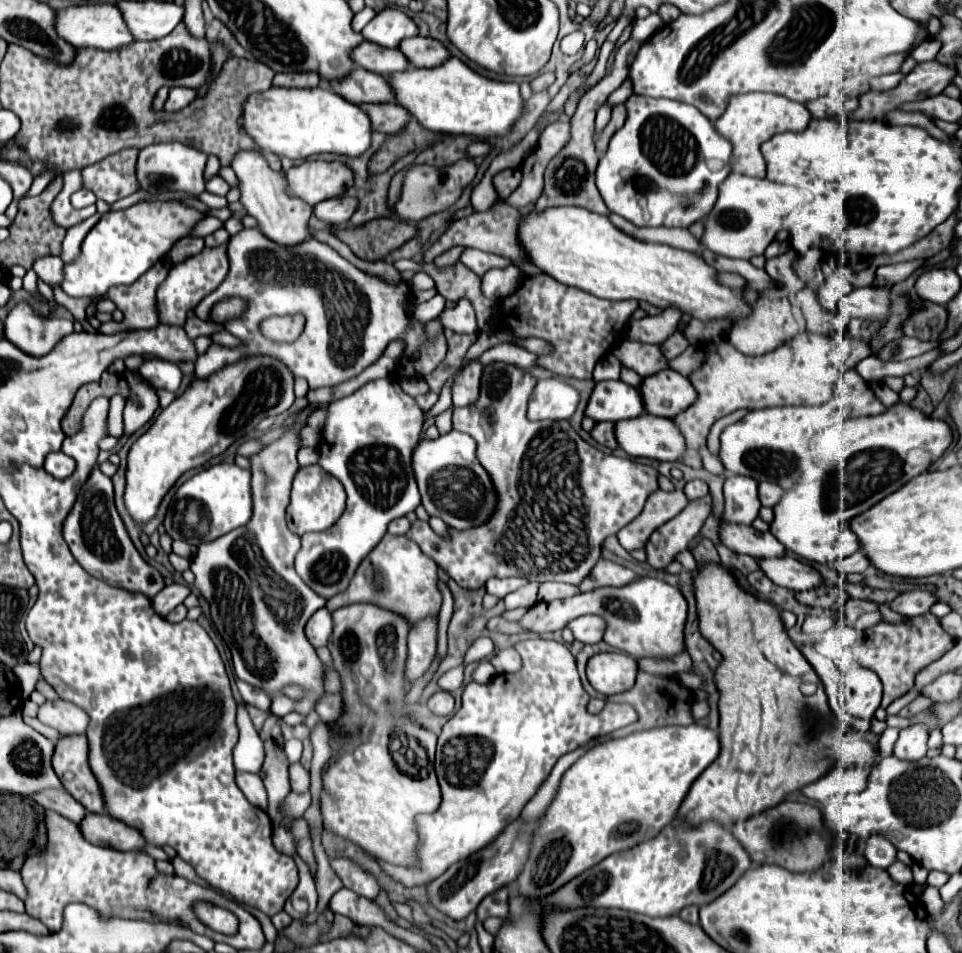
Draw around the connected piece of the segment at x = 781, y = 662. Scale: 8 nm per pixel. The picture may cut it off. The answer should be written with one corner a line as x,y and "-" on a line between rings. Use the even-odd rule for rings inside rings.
716,562
698,564
694,596
700,632
722,654
722,662
714,672
714,684
720,692
720,754
692,784
678,818
690,826
704,820
730,826
780,804
786,794
816,782
834,768
834,760
840,766
878,762
878,736
856,732
838,722
826,704
826,692
816,670
790,640
772,602
744,590
736,576
-
802,680
816,682
818,690
810,696
802,694

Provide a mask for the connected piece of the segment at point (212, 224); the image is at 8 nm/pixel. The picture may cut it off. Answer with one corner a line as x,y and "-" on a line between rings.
206,216
198,226
196,226
196,230
194,230
194,236
208,236
210,232
214,232
214,230
218,230
218,228
222,228
224,224
218,220
218,218
214,218
214,216

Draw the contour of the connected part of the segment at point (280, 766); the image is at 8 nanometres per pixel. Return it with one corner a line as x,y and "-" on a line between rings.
270,714
260,730
260,738
262,738
264,750
266,750
266,760
260,770
260,776
264,780
264,788
268,792
268,802
270,802
268,816
272,818
274,826
280,826
278,824
282,820
280,804
290,792
290,780
288,780
288,766
290,764
284,754
282,732
280,732
280,728
276,730
274,726
278,726
278,718
274,714

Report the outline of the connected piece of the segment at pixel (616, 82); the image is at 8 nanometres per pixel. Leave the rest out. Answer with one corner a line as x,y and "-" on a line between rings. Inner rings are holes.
634,38
624,42
618,48
614,66
606,74
606,78
602,78
580,100
576,114
570,118
570,140
568,140
566,148
562,148
562,152
558,152
558,156
554,156
554,160
550,160
550,164
546,168
544,190
542,190
542,196
536,202
538,212
542,212
542,208
548,208
548,206
582,206
582,208
596,212
596,214
608,214
608,208
604,206
604,200
602,200
596,184
594,184
594,172
596,172
596,166
598,166
598,160
600,160
596,150
594,150
594,118
596,118
596,110
600,108
600,104
604,104
608,100
610,92
614,92
628,78
630,64
632,64
640,46
642,46
642,42
638,42

